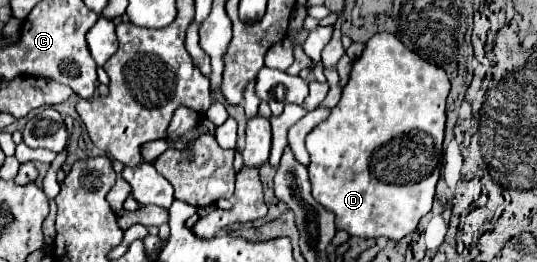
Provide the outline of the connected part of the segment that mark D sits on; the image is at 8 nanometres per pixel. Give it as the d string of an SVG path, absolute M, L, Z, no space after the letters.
M379 32L367 40L361 56L353 60L349 80L339 104L331 110L331 118L321 122L307 136L313 198L335 214L337 230L359 238L385 236L395 242L415 232L419 220L431 210L435 184L439 180L445 100L449 90L451 82L445 70L419 58L395 34Z

